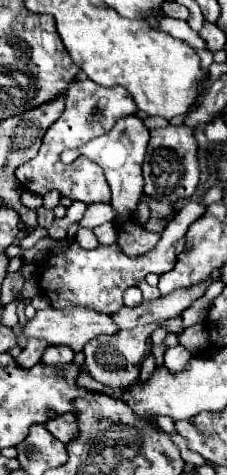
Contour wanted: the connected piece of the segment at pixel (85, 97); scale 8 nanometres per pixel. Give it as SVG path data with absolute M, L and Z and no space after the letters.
M90 78L76 80L68 88L64 114L46 130L38 156L16 168L16 178L26 190L36 192L40 196L44 196L50 190L58 190L62 196L80 200L84 204L110 202L110 186L106 184L106 178L102 176L102 168L98 164L94 164L86 156L78 156L72 164L64 164L60 160L60 154L70 148L80 148L88 140L110 132L118 118L134 114L136 110L138 108L134 100L130 100L130 94L124 88L102 88L100 84L94 84Z

